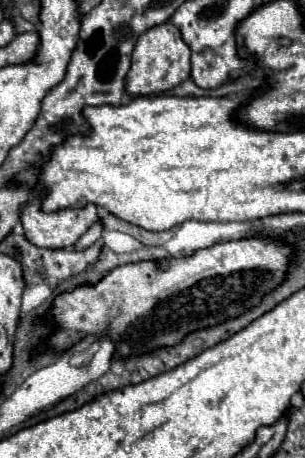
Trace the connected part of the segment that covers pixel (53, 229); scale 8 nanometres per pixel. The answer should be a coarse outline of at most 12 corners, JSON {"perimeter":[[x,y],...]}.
{"perimeter":[[81,210],[21,212],[25,238],[39,248],[69,248],[99,220]]}

